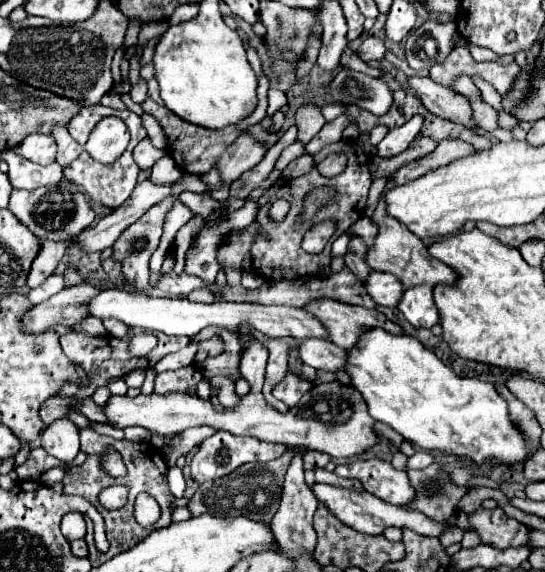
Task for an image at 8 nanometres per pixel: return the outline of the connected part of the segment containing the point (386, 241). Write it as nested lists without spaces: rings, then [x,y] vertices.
[[[384,195],[379,199],[376,210],[371,216],[371,222],[377,226],[377,236],[375,236],[375,242],[367,248],[365,260],[373,270],[395,274],[405,288],[411,288],[411,286],[417,286],[417,284],[437,286],[437,284],[453,284],[455,282],[455,278],[457,278],[455,272],[447,264],[443,264],[441,260],[433,258],[427,252],[427,246],[423,244],[423,240],[417,238],[413,232],[409,232],[405,224],[401,224],[397,218],[387,214]]]

